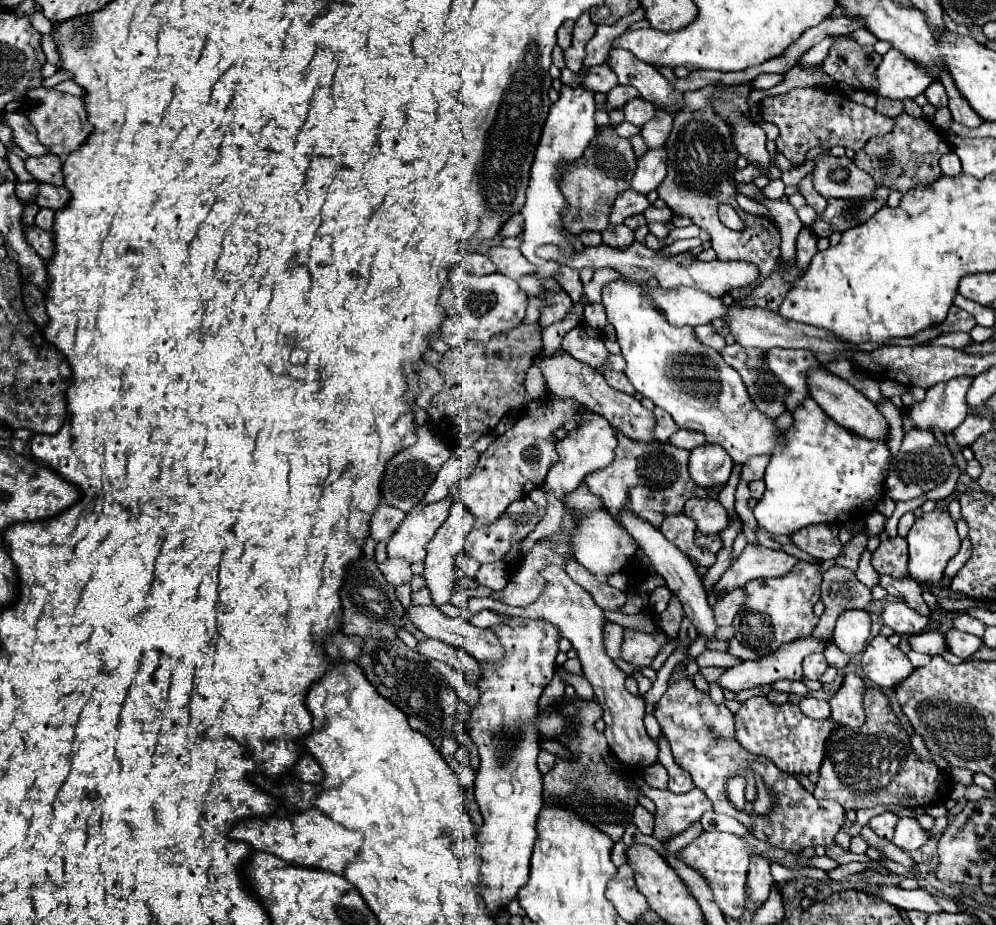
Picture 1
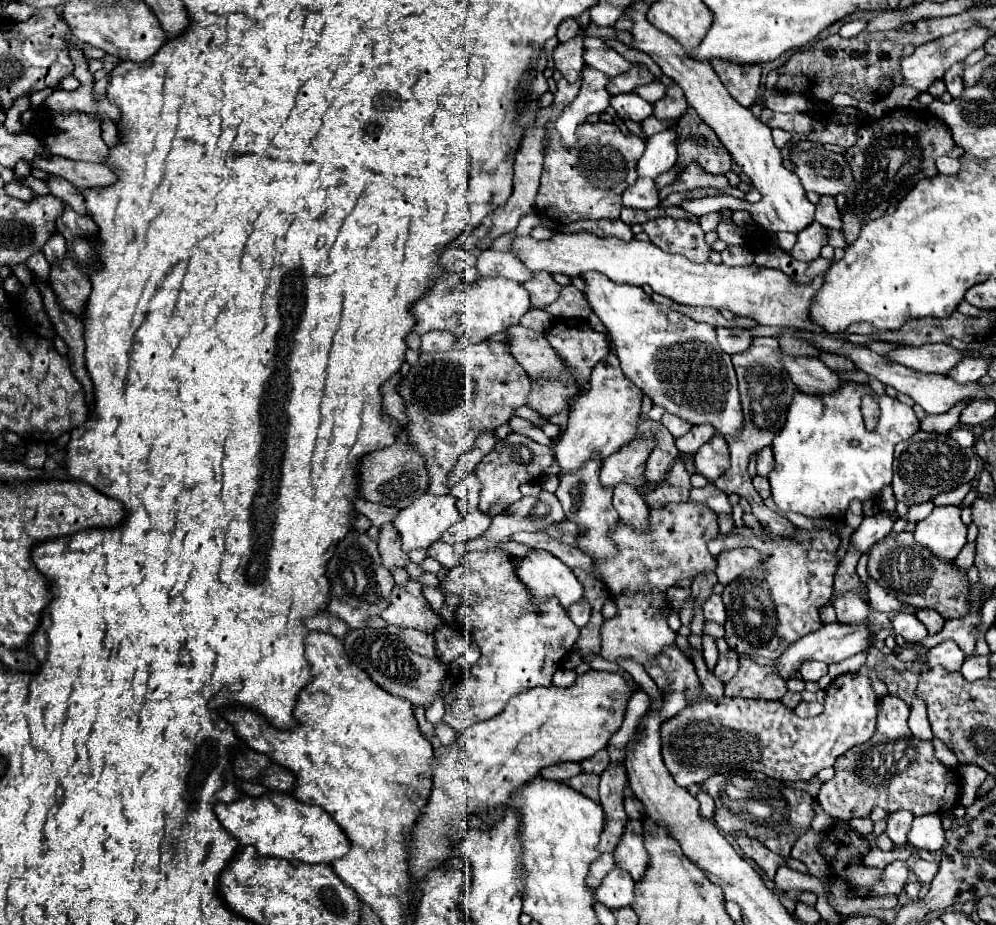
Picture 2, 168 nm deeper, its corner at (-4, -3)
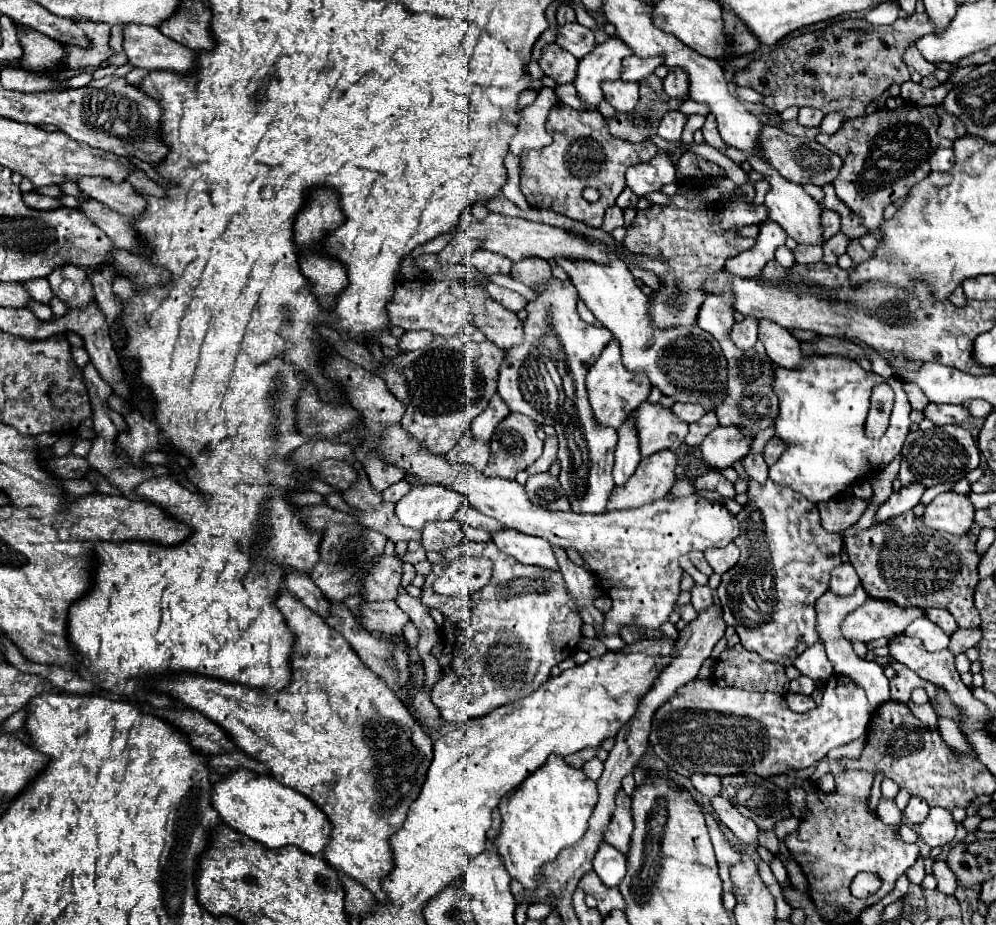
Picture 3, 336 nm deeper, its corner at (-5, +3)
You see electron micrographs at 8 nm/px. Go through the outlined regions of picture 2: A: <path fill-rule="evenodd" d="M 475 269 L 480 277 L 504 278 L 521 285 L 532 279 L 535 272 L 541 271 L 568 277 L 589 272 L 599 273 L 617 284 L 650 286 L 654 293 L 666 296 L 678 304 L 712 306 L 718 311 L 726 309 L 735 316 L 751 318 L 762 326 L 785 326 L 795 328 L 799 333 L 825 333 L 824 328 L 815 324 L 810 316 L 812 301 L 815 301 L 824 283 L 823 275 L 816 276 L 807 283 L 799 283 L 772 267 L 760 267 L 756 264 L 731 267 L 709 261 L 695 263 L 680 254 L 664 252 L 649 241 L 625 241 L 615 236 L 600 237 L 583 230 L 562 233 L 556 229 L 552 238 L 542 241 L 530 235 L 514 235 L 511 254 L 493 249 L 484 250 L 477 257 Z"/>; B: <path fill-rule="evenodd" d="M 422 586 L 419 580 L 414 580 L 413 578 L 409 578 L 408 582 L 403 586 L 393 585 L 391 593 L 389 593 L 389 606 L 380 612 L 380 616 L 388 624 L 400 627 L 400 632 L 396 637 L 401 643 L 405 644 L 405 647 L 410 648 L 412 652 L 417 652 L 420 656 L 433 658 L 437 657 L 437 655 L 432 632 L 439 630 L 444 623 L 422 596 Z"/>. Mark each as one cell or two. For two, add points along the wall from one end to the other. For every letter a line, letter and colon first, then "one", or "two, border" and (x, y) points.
A: two, border (511, 254), (523, 264), (534, 273)
B: two, border (400, 627), (407, 626), (431, 632)

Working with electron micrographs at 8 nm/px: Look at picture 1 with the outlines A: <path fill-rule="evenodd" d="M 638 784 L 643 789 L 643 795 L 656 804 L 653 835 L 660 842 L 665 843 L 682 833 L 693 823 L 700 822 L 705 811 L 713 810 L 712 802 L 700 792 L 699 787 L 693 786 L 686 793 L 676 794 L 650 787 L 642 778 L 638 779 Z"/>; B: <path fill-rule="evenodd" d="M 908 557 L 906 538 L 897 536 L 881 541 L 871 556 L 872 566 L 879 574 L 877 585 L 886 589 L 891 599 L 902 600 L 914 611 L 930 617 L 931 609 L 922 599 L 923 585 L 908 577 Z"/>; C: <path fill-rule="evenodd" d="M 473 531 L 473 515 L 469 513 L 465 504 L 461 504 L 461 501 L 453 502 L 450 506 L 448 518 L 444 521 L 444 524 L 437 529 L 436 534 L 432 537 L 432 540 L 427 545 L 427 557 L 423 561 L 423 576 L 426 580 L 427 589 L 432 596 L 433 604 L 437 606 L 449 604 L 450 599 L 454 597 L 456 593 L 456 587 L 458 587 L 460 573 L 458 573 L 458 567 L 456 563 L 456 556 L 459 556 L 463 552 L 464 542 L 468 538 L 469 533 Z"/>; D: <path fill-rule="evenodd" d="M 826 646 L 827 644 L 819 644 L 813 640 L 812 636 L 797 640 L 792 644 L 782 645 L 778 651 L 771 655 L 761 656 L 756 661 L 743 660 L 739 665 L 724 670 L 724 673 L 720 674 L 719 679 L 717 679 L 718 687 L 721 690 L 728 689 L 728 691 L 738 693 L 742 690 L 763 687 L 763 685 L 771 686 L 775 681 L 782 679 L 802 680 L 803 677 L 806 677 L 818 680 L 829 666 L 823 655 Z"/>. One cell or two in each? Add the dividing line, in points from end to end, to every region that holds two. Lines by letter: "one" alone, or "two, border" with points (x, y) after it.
A: one
B: two, border (879, 574), (890, 574), (896, 577), (907, 576)
C: one
D: two, border (822, 653), (812, 652), (802, 661), (803, 676)

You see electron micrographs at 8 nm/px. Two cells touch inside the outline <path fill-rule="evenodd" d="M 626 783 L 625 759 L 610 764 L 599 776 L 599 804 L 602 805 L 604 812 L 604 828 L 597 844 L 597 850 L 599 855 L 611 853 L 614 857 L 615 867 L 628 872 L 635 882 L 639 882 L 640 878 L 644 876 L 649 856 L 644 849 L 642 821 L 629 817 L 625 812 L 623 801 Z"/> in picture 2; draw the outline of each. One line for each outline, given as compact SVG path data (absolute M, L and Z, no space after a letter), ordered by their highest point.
M625 759L610 764L599 776L599 804L604 812L604 828L597 844L599 855L614 851L624 833L629 818L623 805L626 783Z
M628 818L619 844L611 854L614 857L615 867L628 872L635 882L640 881L649 862L648 853L644 849L642 821Z

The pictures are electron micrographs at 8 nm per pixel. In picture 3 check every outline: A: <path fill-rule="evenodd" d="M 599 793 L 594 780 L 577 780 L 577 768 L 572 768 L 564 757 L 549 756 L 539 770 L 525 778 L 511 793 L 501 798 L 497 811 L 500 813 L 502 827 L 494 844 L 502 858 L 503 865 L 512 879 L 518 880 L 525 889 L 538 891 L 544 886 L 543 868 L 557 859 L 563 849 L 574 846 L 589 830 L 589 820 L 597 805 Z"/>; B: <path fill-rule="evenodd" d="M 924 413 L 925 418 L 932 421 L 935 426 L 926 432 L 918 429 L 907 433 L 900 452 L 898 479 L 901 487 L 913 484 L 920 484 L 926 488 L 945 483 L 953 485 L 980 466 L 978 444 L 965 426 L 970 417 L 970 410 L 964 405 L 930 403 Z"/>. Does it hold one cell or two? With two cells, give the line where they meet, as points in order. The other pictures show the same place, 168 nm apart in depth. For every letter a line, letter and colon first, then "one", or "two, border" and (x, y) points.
A: one
B: two, border (935, 425), (950, 424), (964, 425)

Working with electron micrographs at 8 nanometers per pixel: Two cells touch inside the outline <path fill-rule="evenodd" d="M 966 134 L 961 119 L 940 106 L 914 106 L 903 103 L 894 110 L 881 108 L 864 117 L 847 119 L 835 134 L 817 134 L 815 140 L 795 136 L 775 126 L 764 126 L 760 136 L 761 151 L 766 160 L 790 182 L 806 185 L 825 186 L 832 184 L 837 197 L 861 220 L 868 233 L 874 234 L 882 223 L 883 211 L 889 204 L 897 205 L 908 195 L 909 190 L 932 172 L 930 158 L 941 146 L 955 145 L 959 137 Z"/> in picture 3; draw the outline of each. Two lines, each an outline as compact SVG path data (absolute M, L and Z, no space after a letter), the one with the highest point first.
M903 103L894 110L881 108L864 117L847 119L835 134L820 133L817 134L815 140L843 159L844 164L837 178L832 182L834 190L837 197L861 220L868 233L874 234L884 219L885 207L889 204L899 204L900 199L906 197L913 186L932 172L930 166L932 153L941 146L947 146L949 142L951 142L951 146L954 146L955 141L964 134L966 134L966 129L964 129L961 119L946 112L944 105L920 107Z
M764 126L760 136L761 151L766 160L790 182L806 185L825 186L832 184L837 178L843 159L838 154L830 152L816 140L805 136L795 136L775 126Z

